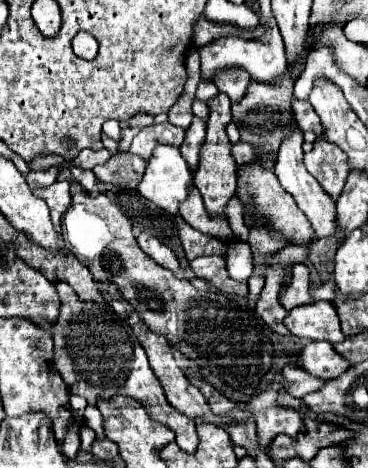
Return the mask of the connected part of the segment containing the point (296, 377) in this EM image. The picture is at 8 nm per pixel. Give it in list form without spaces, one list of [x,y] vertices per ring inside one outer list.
[[[284,366],[282,370],[284,376],[284,388],[290,396],[294,398],[304,398],[310,392],[316,392],[324,386],[324,380],[314,378],[312,374],[308,374],[304,368],[300,366]]]

